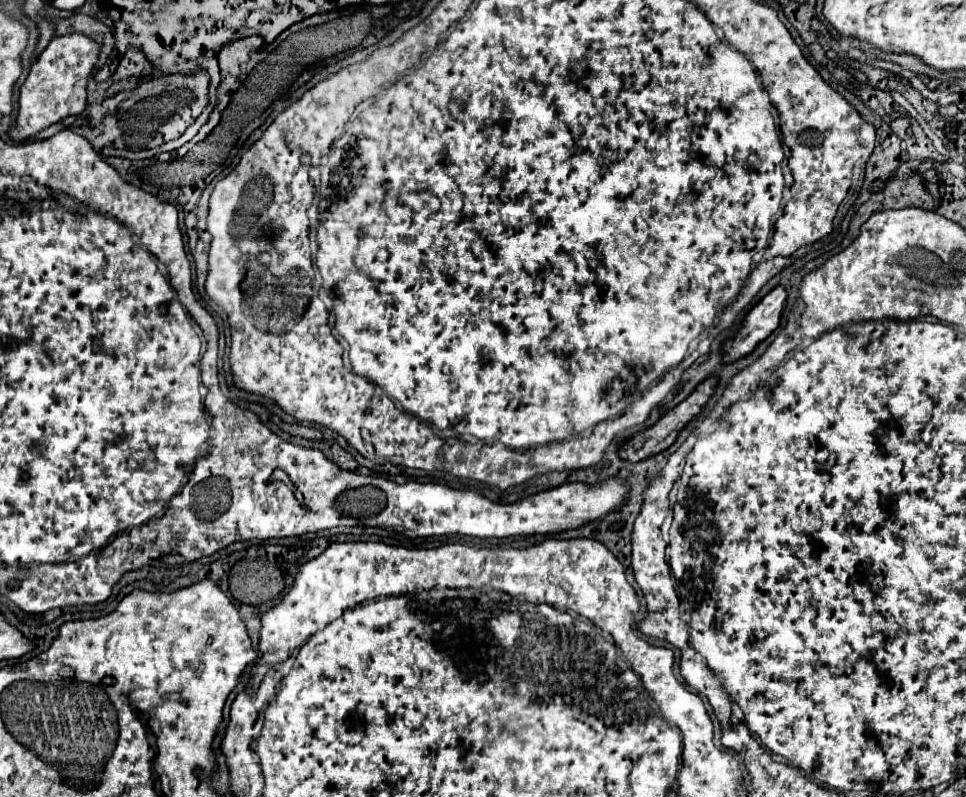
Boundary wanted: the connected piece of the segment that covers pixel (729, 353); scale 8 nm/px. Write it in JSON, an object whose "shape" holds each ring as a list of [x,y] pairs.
{"shape":[[[777,285],[771,293],[767,293],[745,317],[743,329],[725,343],[725,361],[735,361],[755,349],[757,343],[767,339],[781,321],[781,313],[787,301],[785,285]]]}

